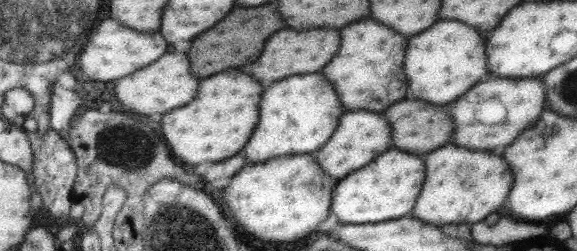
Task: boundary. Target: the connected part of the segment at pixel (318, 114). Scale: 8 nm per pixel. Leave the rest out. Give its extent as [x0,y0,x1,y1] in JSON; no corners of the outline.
[244,71,346,163]

